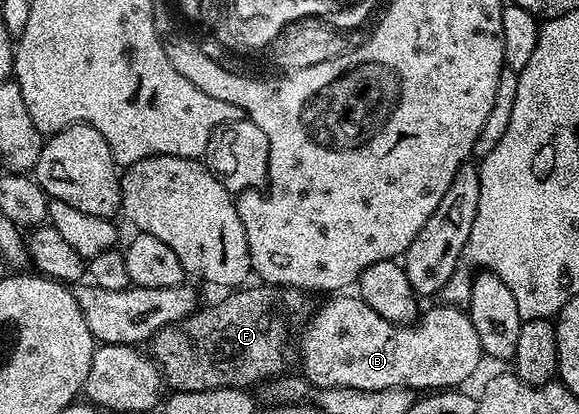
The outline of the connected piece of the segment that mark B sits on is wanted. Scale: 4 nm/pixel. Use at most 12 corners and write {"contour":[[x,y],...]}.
{"contour":[[332,296],[303,323],[316,388],[463,387],[485,357],[470,316],[391,322]]}

